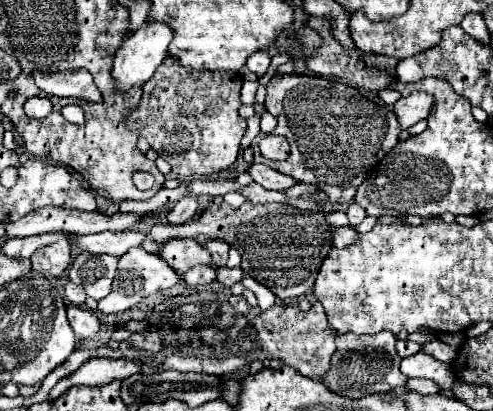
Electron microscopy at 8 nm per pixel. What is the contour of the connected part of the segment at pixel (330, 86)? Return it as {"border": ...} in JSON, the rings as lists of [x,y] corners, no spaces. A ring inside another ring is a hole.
{"border":[[[292,73],[274,75],[266,85],[266,91],[266,111],[278,119],[274,133],[286,135],[292,153],[284,163],[264,159],[258,151],[258,141],[262,139],[262,135],[258,135],[252,143],[254,161],[290,175],[296,181],[318,185],[332,203],[350,203],[356,189],[366,179],[368,169],[398,143],[402,129],[392,107],[380,99],[370,101],[346,83]]]}

